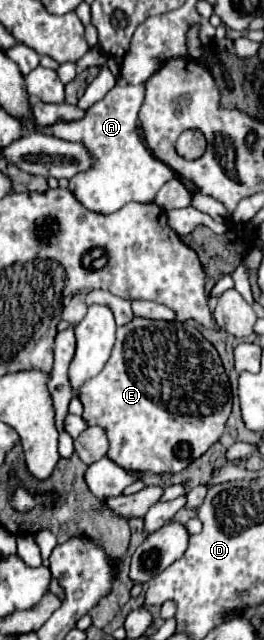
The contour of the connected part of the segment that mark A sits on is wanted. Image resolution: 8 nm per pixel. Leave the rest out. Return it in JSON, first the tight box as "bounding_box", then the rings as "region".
{"bounding_box":[20,86,174,214],"region":[[[114,86],[102,100],[98,100],[96,104],[92,104],[92,108],[86,110],[84,118],[74,120],[74,122],[56,122],[52,124],[52,128],[38,126],[32,116],[26,116],[24,120],[20,120],[20,124],[28,130],[38,130],[42,134],[50,134],[50,136],[56,136],[68,142],[78,142],[88,150],[88,154],[92,156],[92,168],[70,178],[70,192],[92,212],[112,214],[128,202],[152,202],[156,192],[168,180],[174,178],[174,172],[164,162],[156,160],[152,152],[146,148],[146,144],[142,142],[142,136],[138,130],[138,110],[140,110],[140,104],[144,102],[144,92],[146,92],[144,86]]]}

